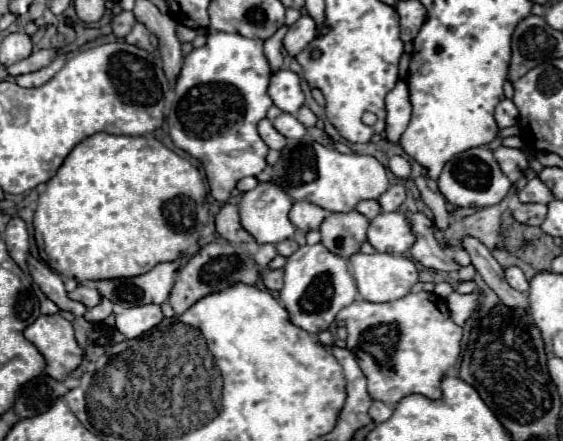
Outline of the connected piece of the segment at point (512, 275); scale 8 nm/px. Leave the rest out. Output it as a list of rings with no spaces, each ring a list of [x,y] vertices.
[[[517,266],[507,268],[507,270],[505,270],[505,278],[507,278],[509,286],[511,286],[511,288],[515,288],[515,290],[519,290],[519,292],[525,292],[525,290],[529,288],[529,282],[527,282],[527,278],[525,278],[523,270],[521,270],[521,268],[517,268]]]

